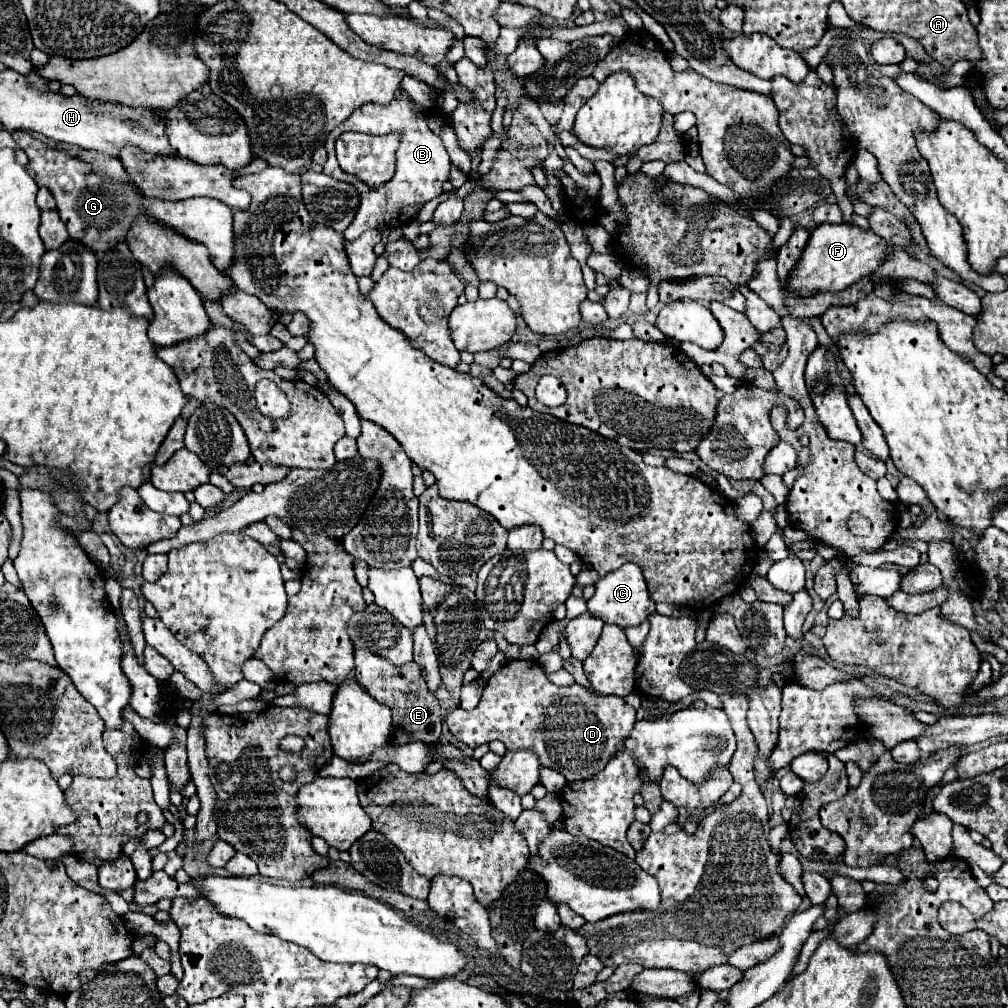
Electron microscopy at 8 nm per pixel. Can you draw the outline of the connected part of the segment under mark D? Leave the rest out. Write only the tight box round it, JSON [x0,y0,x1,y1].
[445,661,635,781]

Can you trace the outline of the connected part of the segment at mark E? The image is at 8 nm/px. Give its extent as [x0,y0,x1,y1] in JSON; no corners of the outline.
[355,649,441,747]

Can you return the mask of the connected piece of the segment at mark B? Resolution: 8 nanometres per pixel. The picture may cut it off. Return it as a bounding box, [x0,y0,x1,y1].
[323,91,451,241]

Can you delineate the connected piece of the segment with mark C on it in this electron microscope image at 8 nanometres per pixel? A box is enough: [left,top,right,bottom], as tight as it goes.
[587,563,655,629]

